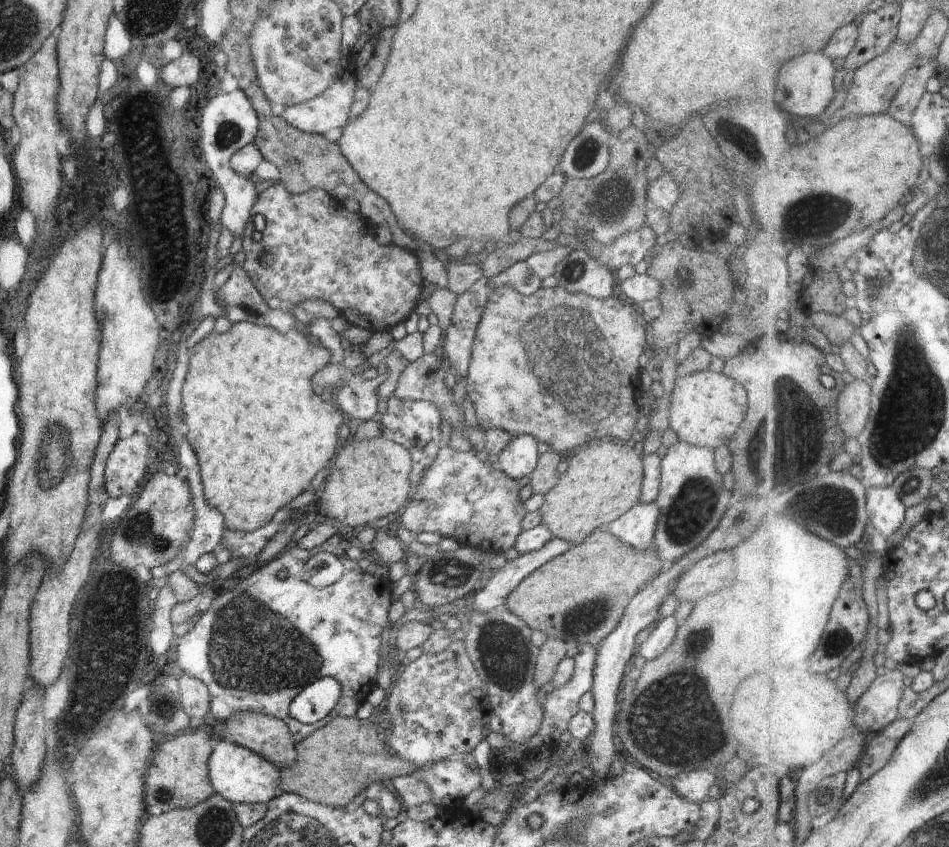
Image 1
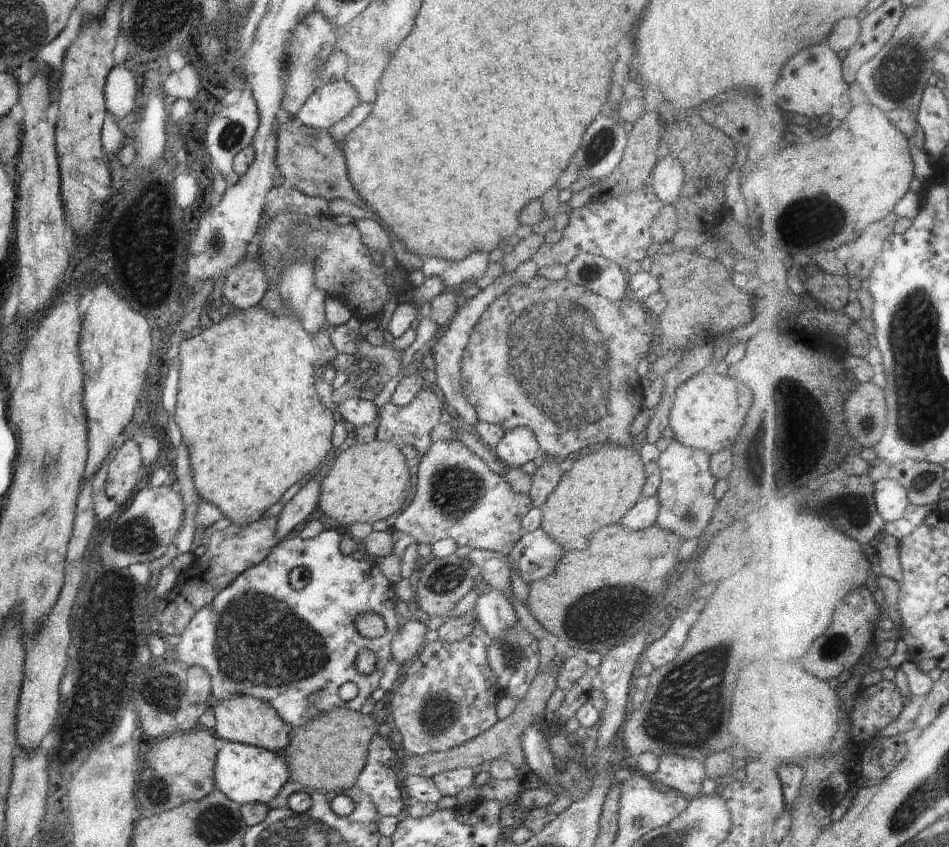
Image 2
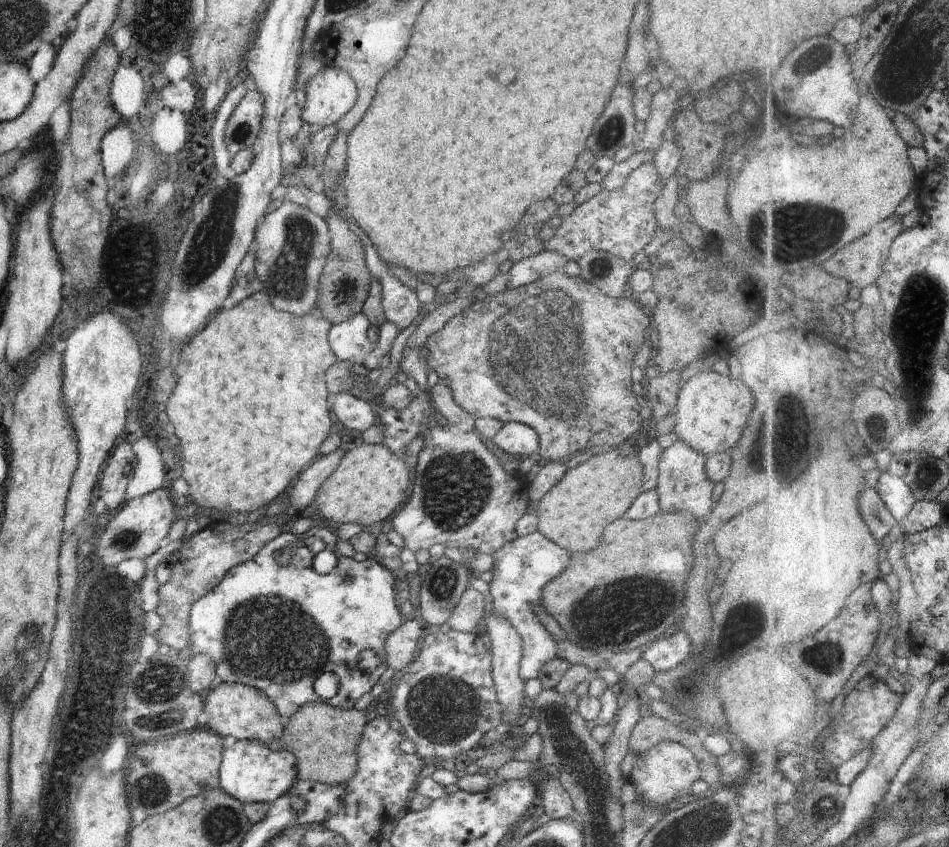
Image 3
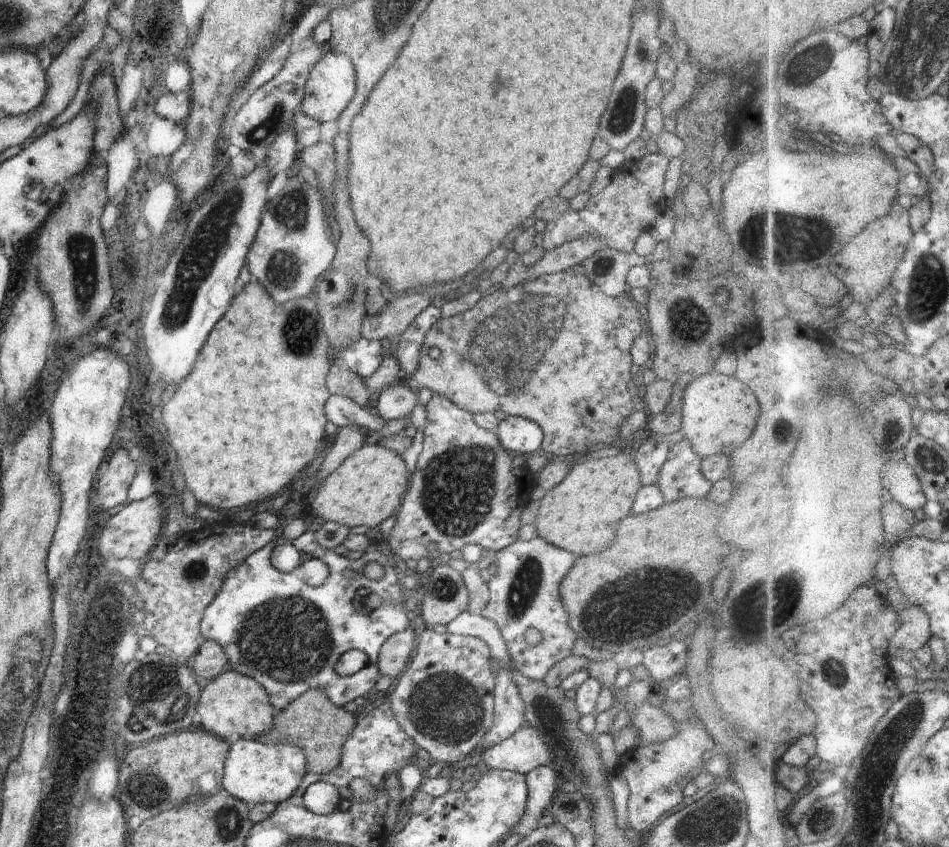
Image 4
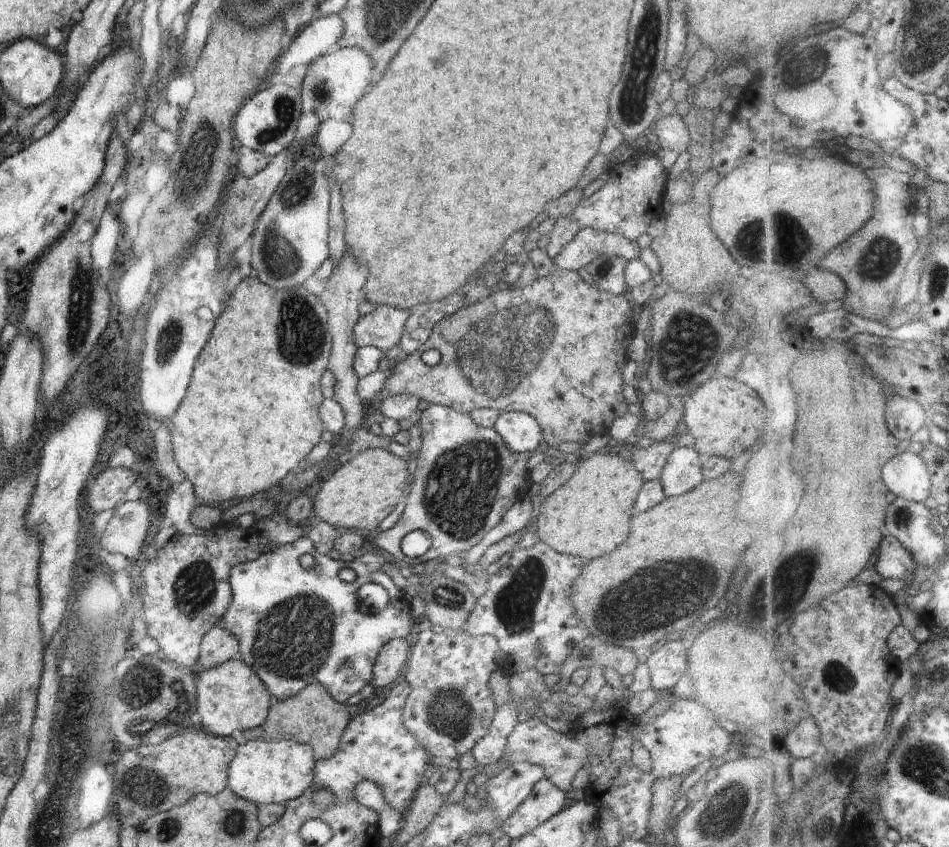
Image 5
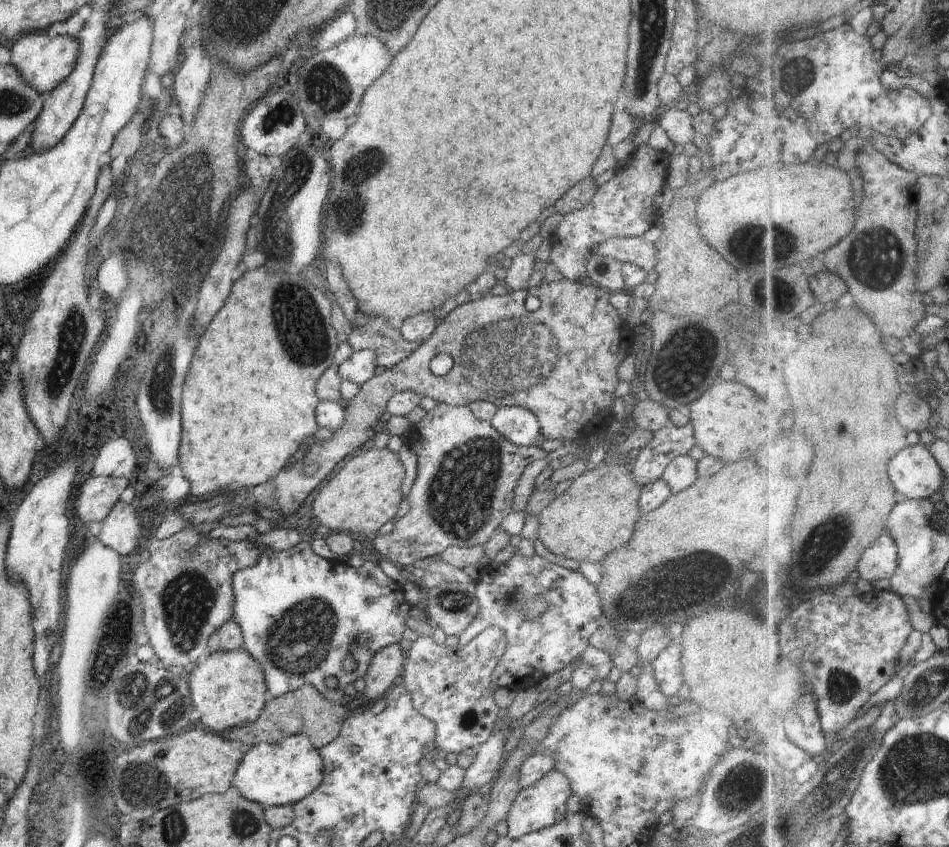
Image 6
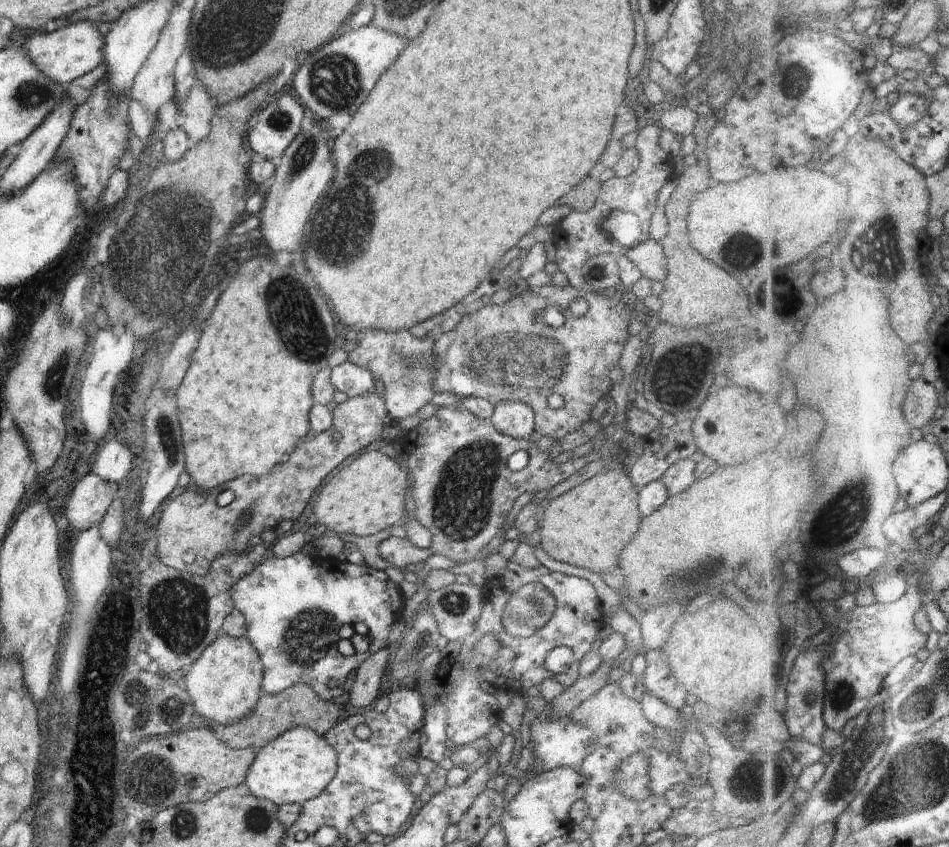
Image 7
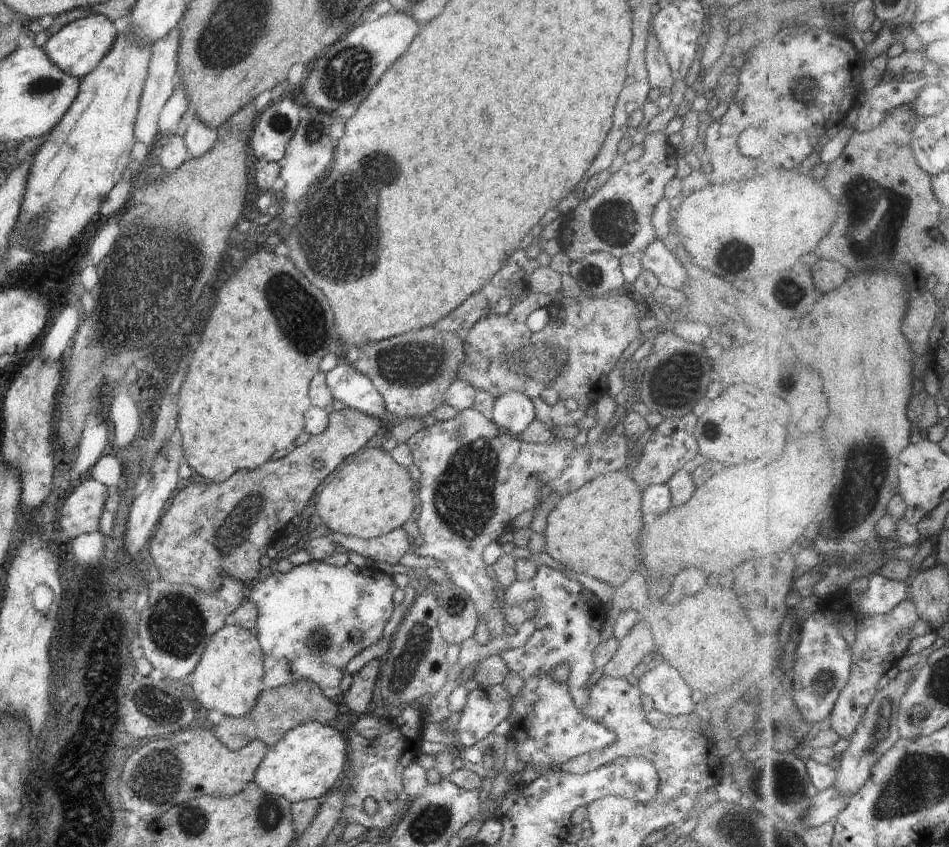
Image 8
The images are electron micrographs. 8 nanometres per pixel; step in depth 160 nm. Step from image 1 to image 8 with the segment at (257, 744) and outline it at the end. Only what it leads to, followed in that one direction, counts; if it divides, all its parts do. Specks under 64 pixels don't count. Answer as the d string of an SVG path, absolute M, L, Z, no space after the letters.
M229 621L212 635L187 683L198 706L204 706L209 712L218 711L227 717L244 717L257 705L260 693L266 689L263 684L263 668L263 652L256 635L236 622Z

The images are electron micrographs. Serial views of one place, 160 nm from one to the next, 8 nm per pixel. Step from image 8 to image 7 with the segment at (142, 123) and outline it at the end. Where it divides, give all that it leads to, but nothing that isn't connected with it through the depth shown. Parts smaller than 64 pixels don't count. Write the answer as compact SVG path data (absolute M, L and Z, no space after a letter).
M176 4L171 10L170 18L163 28L156 46L147 56L142 68L136 73L133 87L129 92L129 98L140 102L152 118L158 114L158 109L162 104L175 100L174 66L176 60L180 58L180 55L184 52L184 48L186 48L186 40L189 39L190 21L190 10Z

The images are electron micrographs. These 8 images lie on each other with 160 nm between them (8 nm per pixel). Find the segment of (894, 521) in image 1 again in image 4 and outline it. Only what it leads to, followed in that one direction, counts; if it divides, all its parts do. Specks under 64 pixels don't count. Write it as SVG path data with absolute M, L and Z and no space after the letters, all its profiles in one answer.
M904 460L890 462L884 474L886 489L896 498L897 502L910 506L912 511L920 510L928 505L927 495L924 493L922 482L914 468L910 468Z

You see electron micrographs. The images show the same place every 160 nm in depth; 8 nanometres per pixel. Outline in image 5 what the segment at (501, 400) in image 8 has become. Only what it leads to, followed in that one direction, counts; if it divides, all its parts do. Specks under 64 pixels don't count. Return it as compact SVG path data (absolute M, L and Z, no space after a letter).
M500 413L493 430L514 453L534 454L544 448L540 426L526 413Z

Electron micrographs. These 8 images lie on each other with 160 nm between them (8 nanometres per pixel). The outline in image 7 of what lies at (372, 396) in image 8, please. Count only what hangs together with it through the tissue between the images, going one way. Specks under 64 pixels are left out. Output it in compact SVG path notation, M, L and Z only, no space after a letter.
M349 360L331 368L329 379L335 390L344 392L349 398L375 392L373 374Z

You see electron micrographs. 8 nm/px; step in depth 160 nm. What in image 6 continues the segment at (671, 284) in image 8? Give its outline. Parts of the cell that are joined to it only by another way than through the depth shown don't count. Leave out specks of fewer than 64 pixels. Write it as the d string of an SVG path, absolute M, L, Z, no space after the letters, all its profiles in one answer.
M642 237L610 238L598 244L592 250L592 254L614 258L622 263L631 263L640 266L644 271L652 270L658 264L656 248Z

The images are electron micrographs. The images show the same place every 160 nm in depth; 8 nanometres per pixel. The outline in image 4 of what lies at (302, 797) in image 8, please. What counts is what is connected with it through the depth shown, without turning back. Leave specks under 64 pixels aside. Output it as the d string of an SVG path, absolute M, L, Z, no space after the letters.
M246 738L230 746L224 762L221 787L227 794L248 806L263 803L278 805L298 790L304 774L307 774L306 758L301 749L288 743L264 745L252 738Z

